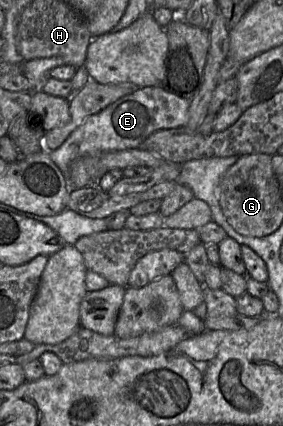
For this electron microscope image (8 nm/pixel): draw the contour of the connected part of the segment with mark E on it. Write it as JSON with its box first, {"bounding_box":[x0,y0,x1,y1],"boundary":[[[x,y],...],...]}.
{"bounding_box":[49,85,189,181],"boundary":[[[160,85],[139,87],[87,117],[60,147],[49,151],[49,156],[68,181],[70,165],[77,158],[142,147],[146,138],[155,131],[186,126],[189,107],[189,99],[172,94]]]}

